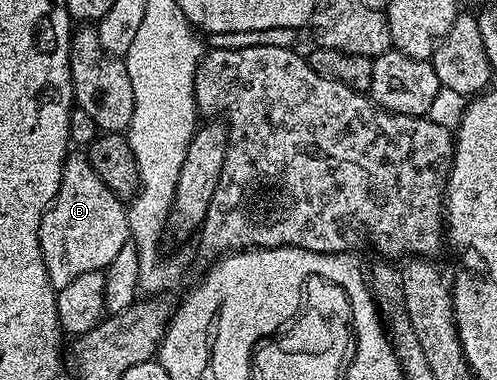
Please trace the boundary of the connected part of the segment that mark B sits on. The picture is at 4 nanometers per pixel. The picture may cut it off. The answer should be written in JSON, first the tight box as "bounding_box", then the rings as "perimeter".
{"bounding_box":[39,154,130,288],"perimeter":[[[70,154],[63,165],[53,204],[41,214],[39,225],[39,245],[53,288],[67,285],[67,281],[79,277],[79,273],[104,271],[130,239],[126,204],[99,181],[99,173],[91,169],[84,154]]]}

